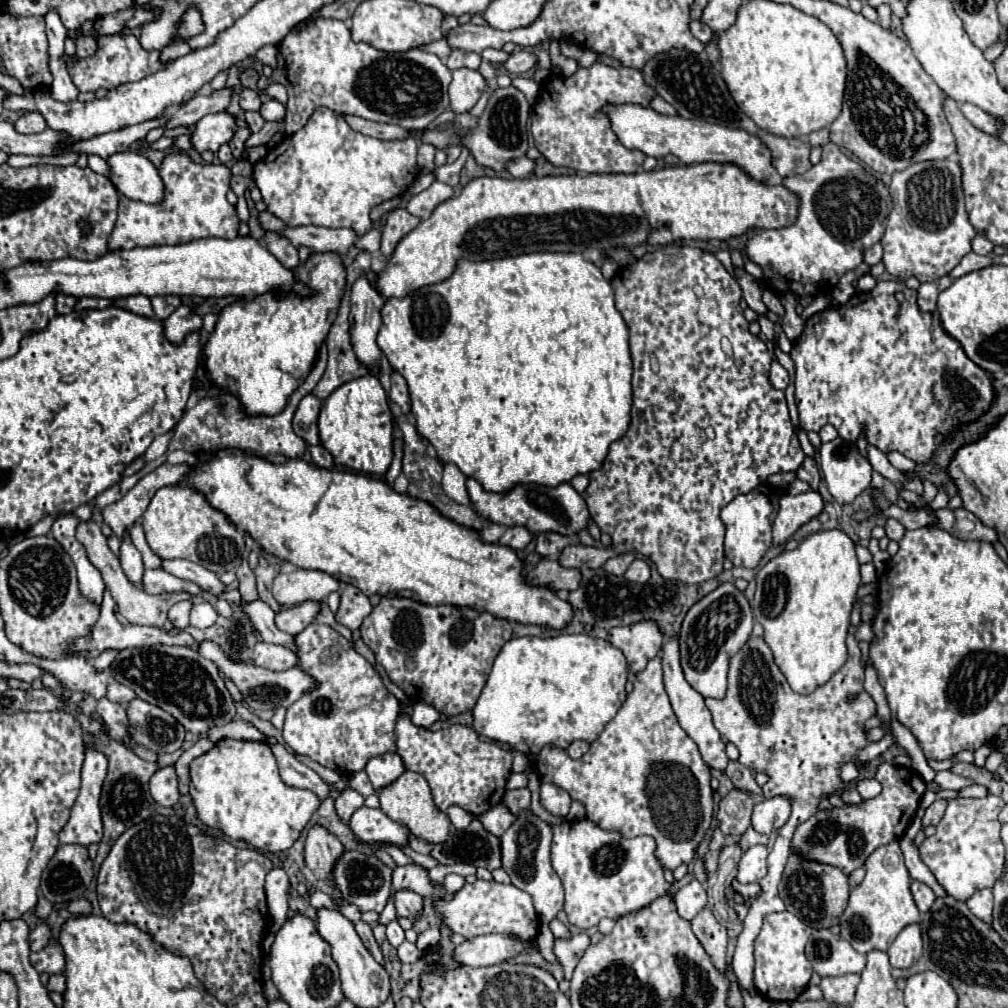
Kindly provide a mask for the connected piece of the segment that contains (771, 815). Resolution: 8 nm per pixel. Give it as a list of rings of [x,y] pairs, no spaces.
[[[771,797],[753,807],[753,829],[765,835],[779,831],[791,815],[791,803],[785,797]]]

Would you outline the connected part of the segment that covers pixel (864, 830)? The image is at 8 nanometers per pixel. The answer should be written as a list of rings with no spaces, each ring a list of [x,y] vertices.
[[[881,763],[875,771],[875,779],[883,785],[883,791],[877,797],[867,799],[859,805],[849,803],[843,807],[817,811],[811,819],[797,827],[793,837],[793,849],[807,859],[835,865],[845,875],[849,875],[857,867],[863,867],[865,859],[879,845],[901,839],[921,803],[921,797],[925,793],[925,781],[913,769],[893,763]]]

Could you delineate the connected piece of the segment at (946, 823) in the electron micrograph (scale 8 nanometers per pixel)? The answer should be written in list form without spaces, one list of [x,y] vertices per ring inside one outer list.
[[[987,795],[981,799],[951,799],[941,823],[937,825],[935,835],[927,837],[921,843],[921,861],[945,887],[947,895],[959,901],[967,901],[977,889],[991,889],[993,883],[1001,877],[1005,849],[999,837],[1001,823],[997,821],[997,815],[1003,805],[1003,799],[997,795]]]

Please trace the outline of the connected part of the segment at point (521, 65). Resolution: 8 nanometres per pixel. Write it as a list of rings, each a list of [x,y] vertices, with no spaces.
[[[519,51],[519,53],[509,55],[509,59],[503,63],[503,69],[505,69],[507,73],[511,73],[511,75],[519,75],[519,73],[529,71],[529,69],[535,67],[535,65],[537,65],[537,61],[535,61],[535,57],[533,57],[531,53]]]

